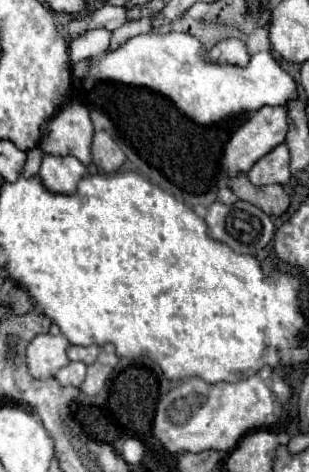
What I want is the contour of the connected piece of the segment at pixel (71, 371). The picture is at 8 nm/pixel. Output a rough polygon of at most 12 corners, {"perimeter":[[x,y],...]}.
{"perimeter":[[85,363],[61,367],[55,379],[63,385],[79,387],[85,379]]}

